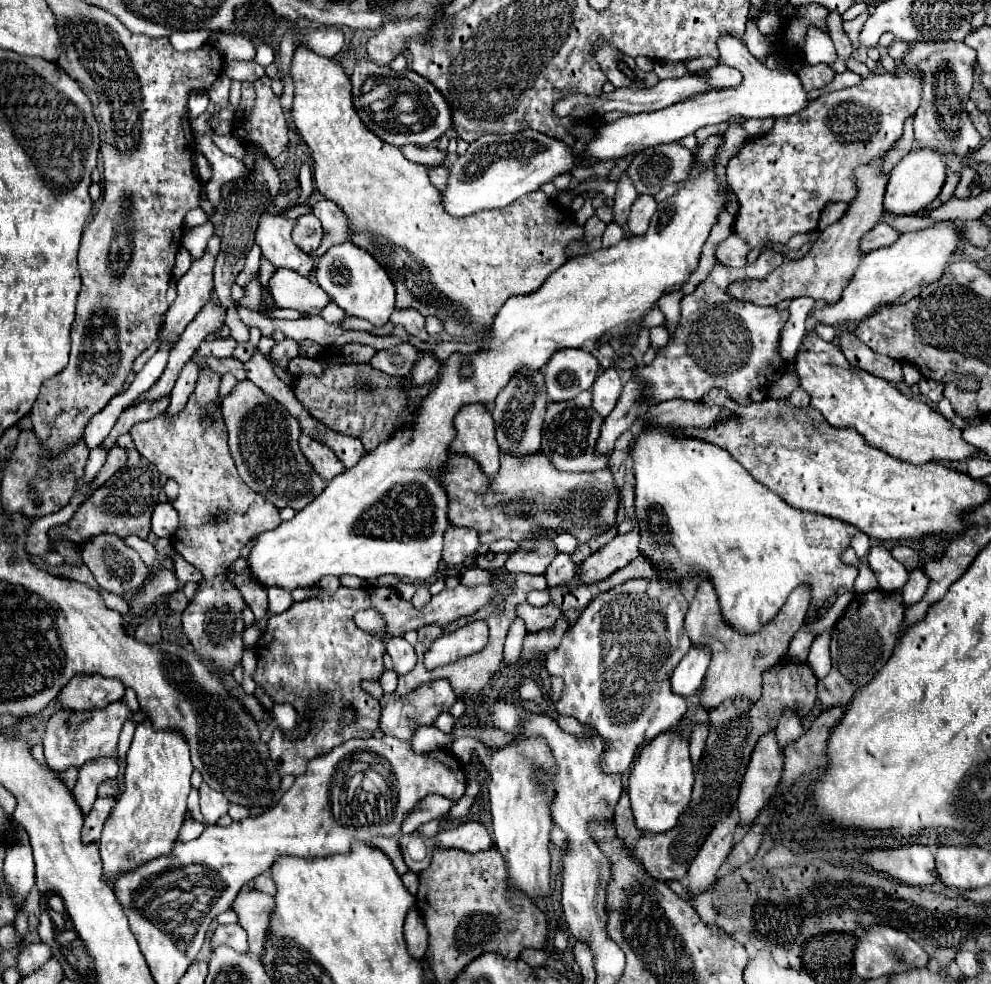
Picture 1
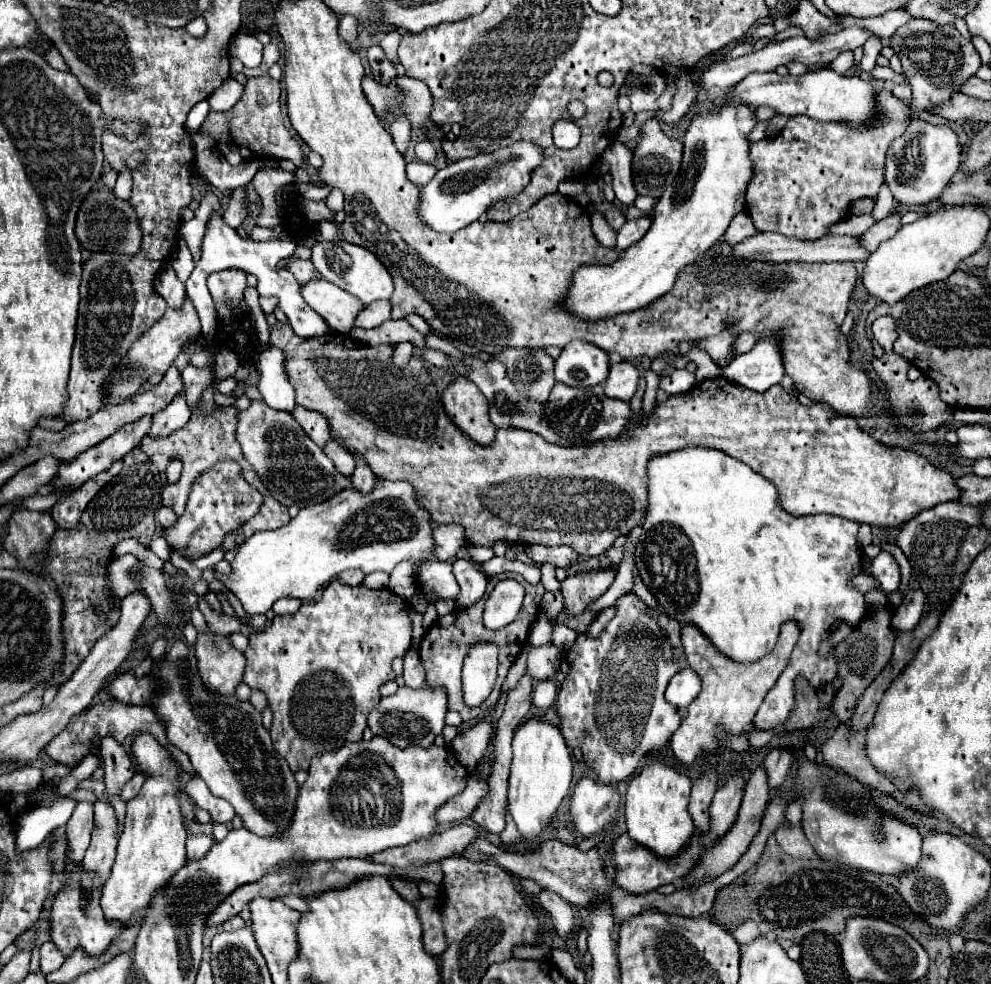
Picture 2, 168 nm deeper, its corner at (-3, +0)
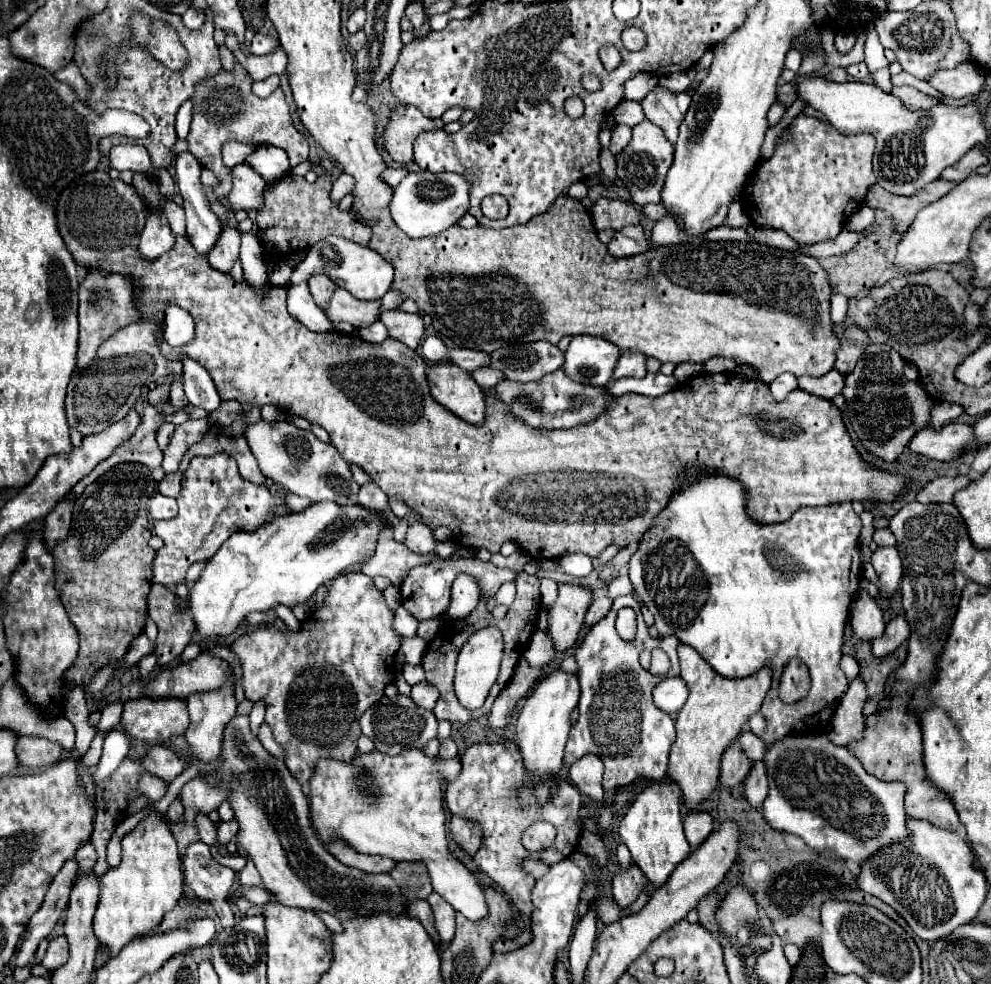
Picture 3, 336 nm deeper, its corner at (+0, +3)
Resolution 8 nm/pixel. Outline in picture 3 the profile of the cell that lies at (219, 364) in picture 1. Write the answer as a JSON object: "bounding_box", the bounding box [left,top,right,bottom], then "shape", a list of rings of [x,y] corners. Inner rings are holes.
{"bounding_box":[169,381,189,409],"shape":[[[173,381],[171,385],[171,393],[169,393],[169,403],[177,409],[177,407],[185,407],[189,401],[185,399],[185,393],[183,393],[183,381]]]}

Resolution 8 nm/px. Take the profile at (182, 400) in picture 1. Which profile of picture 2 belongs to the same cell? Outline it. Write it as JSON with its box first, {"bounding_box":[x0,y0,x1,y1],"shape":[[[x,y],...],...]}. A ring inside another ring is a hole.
{"bounding_box":[148,390,190,436],"shape":[[[182,390],[164,410],[160,410],[156,416],[152,416],[152,428],[148,434],[152,436],[168,436],[174,430],[180,430],[186,426],[190,418],[190,410],[186,404],[186,392]]]}

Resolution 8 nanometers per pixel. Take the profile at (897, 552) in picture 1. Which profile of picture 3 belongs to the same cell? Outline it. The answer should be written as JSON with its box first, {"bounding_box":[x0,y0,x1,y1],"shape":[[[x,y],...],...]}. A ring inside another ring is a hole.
{"bounding_box":[873,529,895,545],"shape":[[[875,529],[873,541],[877,545],[895,545],[895,537],[893,537],[893,533],[889,529]]]}

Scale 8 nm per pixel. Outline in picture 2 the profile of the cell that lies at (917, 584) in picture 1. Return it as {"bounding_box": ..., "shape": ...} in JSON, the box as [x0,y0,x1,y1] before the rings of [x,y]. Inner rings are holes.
{"bounding_box":[892,590,924,632],"shape":[[[910,590],[902,604],[896,608],[894,616],[892,616],[892,626],[896,626],[898,632],[902,630],[910,630],[912,626],[916,626],[916,622],[922,616],[924,610],[924,592],[922,590]]]}

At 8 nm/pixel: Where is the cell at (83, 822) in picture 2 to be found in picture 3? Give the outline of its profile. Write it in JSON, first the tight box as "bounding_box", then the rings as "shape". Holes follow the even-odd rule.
{"bounding_box":[15,859,77,967],"shape":[[[71,859],[69,863],[65,863],[65,867],[53,879],[53,883],[47,891],[47,897],[45,897],[41,909],[31,917],[25,939],[23,939],[23,945],[21,945],[19,953],[15,955],[15,965],[17,967],[27,965],[35,957],[39,941],[45,939],[53,931],[55,923],[65,913],[75,873],[77,873],[77,861]]]}

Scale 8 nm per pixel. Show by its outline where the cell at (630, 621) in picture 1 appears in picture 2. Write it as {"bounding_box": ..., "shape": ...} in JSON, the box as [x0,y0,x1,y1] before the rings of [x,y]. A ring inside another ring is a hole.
{"bounding_box":[556,592,688,784],"shape":[[[634,592],[618,598],[612,608],[606,608],[596,616],[596,620],[584,634],[578,634],[576,642],[560,662],[560,672],[564,672],[566,680],[560,686],[556,710],[562,720],[560,730],[568,746],[580,746],[584,762],[590,766],[594,778],[600,784],[616,784],[630,778],[636,772],[640,758],[662,748],[678,730],[682,718],[678,714],[678,708],[664,698],[664,690],[672,676],[686,666],[688,662],[684,658],[684,648],[680,642],[680,622],[676,618],[670,618],[660,606],[650,610]],[[652,624],[658,626],[656,636],[652,636]],[[664,644],[672,646],[670,660],[666,660],[662,654]]]}

